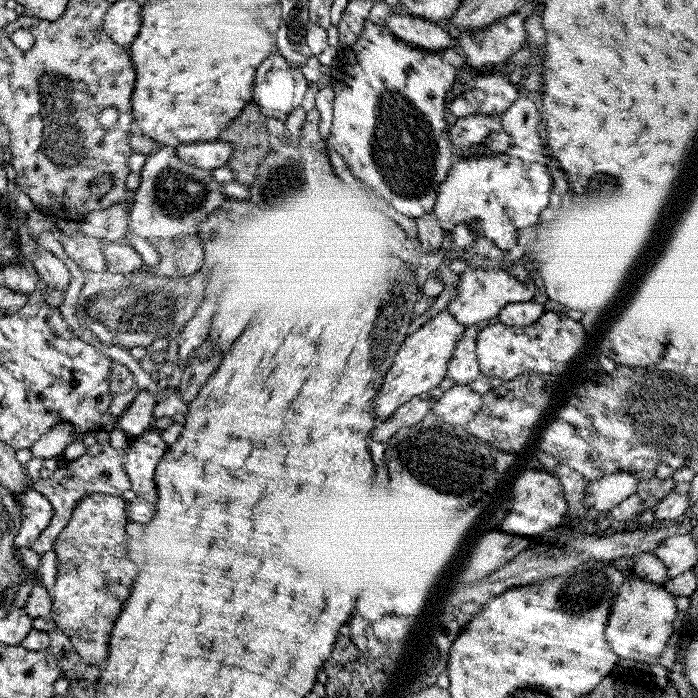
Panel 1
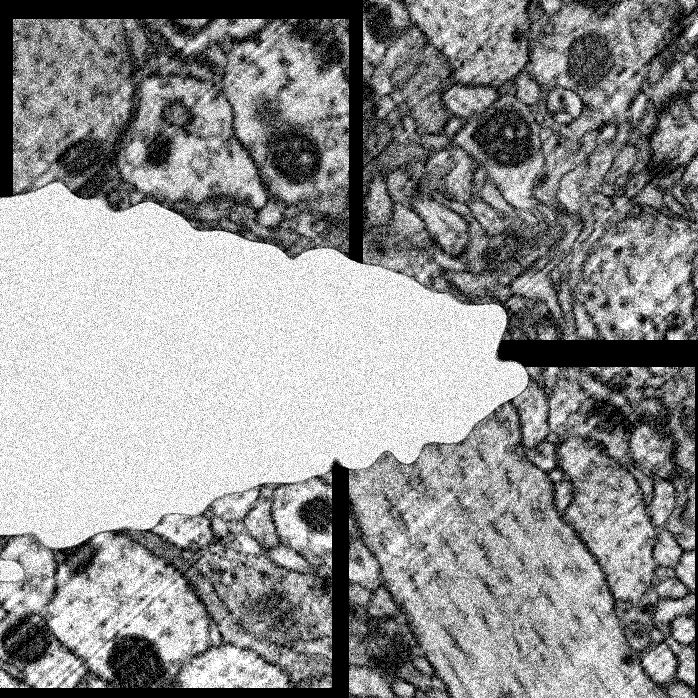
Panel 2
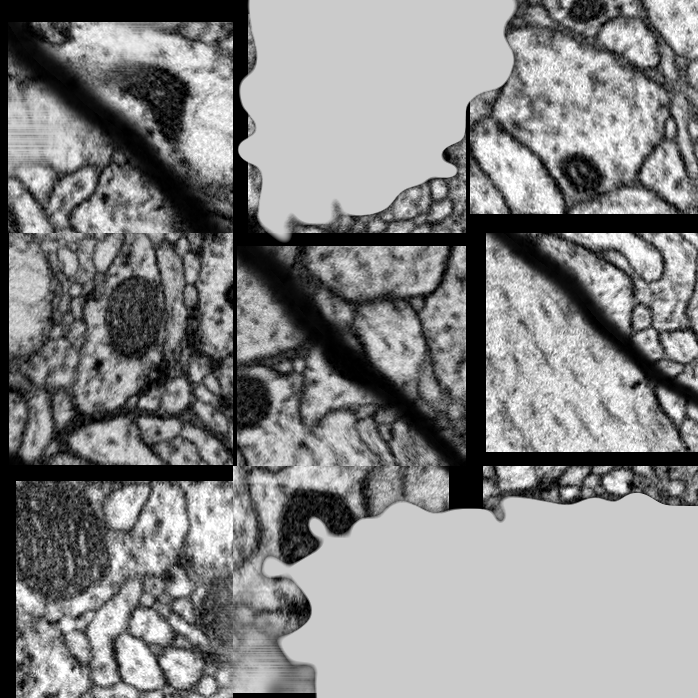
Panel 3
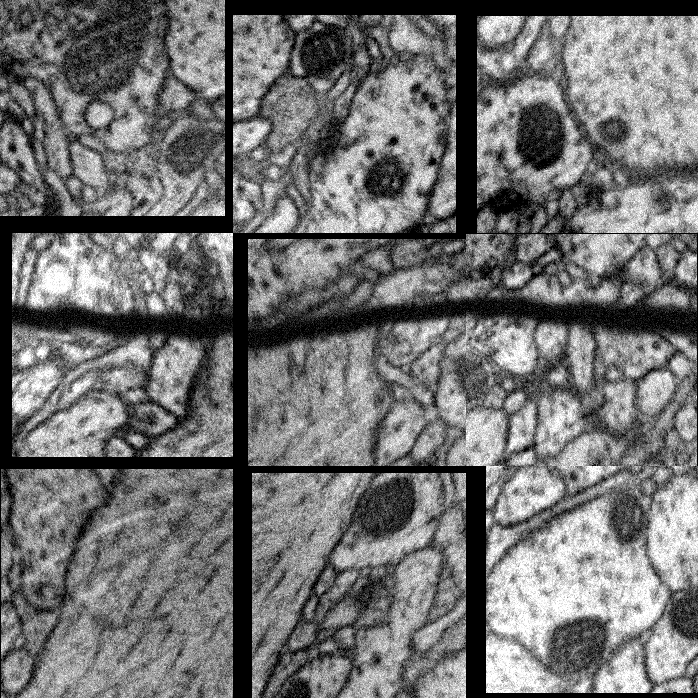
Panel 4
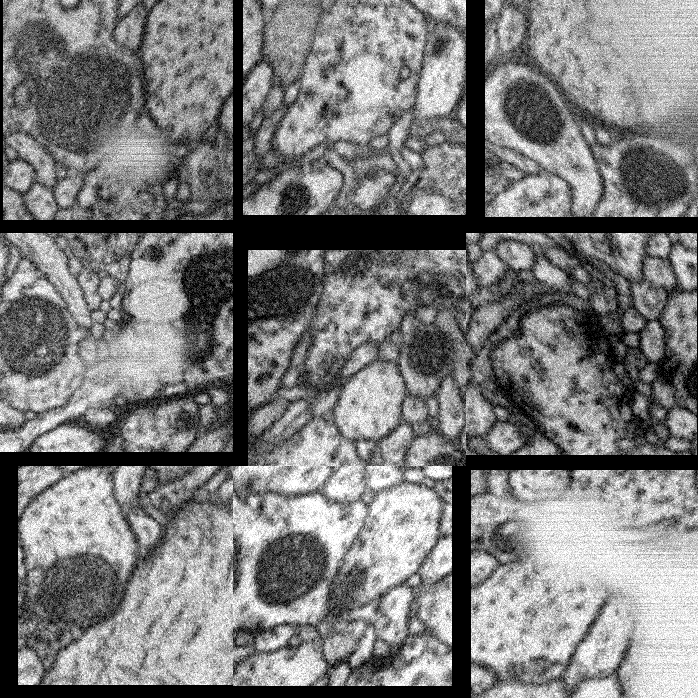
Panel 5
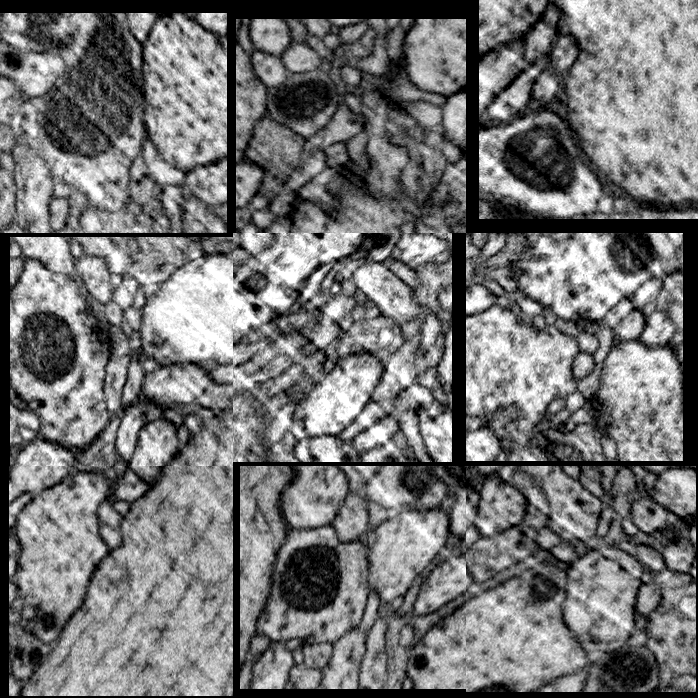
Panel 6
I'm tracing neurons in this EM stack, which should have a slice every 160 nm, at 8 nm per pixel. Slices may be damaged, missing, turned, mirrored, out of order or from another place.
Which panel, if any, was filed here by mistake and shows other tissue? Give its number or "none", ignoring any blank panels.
none

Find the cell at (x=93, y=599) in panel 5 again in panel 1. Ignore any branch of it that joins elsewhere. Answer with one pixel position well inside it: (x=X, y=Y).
(x=95, y=573)

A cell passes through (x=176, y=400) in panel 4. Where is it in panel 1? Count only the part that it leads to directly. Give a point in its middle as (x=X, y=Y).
(x=144, y=451)

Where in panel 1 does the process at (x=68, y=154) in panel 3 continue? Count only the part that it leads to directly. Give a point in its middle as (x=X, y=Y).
(x=421, y=368)

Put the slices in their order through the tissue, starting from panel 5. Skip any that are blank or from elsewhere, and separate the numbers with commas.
5, 3, 6, 4, 2, 1

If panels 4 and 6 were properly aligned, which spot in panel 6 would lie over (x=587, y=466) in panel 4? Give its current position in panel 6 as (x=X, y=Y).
(x=504, y=556)

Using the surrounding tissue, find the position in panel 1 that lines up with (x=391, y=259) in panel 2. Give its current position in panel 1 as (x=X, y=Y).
(x=315, y=321)

